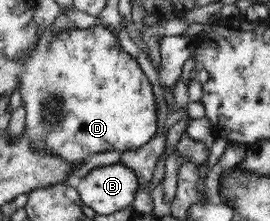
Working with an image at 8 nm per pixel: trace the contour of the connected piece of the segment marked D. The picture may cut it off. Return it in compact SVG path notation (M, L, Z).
M36 25L32 32L28 33L28 53L25 55L25 63L21 65L21 78L18 81L20 86L20 93L22 93L22 103L25 106L25 127L27 127L27 135L31 137L31 143L35 147L39 147L41 152L51 152L55 156L63 158L63 160L69 162L69 164L82 165L93 153L101 153L103 151L111 151L116 149L119 151L133 151L143 147L151 138L155 135L157 131L156 124L156 111L155 111L155 98L153 95L153 89L151 88L151 83L145 73L139 68L137 60L131 58L129 54L123 52L123 48L119 46L119 39L111 33L111 30L104 28L103 26L91 26L88 29L80 29L75 27L75 29L69 29L69 31L54 31L52 26L49 25L44 33L37 37Z

